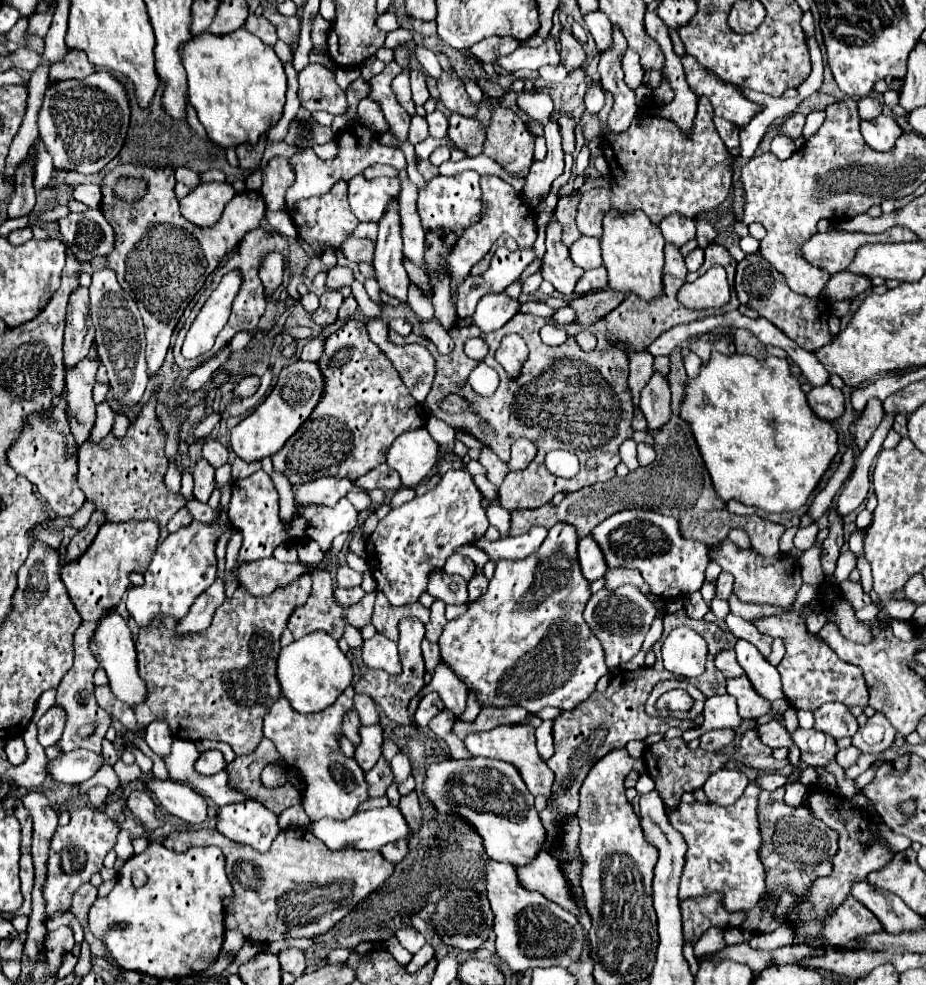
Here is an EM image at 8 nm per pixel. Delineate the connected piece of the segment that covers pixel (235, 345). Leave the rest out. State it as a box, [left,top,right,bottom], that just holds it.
[228,331,252,353]

